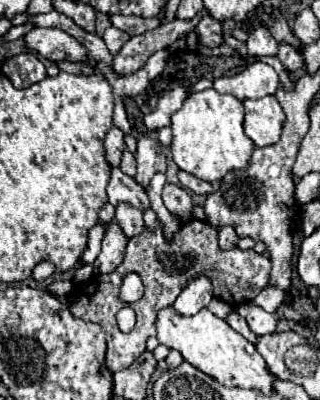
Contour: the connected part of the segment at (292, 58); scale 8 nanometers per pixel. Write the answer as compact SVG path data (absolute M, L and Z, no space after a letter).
M284 42L280 44L278 58L280 58L280 62L284 64L284 68L286 68L286 70L290 70L290 72L294 72L294 70L298 70L298 68L302 68L302 66L304 66L302 52L300 52L298 48L290 46L290 44L284 44Z

